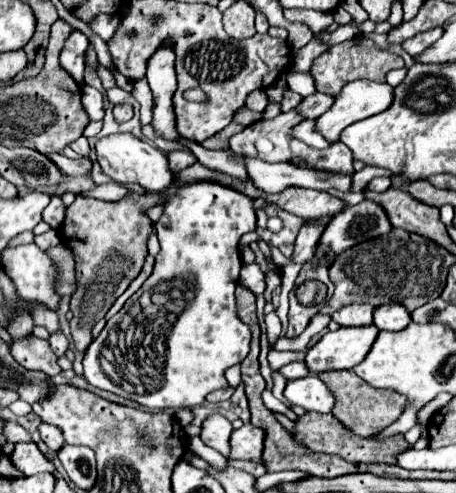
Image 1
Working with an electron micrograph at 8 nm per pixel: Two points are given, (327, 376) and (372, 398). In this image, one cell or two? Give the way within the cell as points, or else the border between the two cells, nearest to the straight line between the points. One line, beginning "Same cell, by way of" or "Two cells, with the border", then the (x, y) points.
Same cell, by way of (350, 388)

